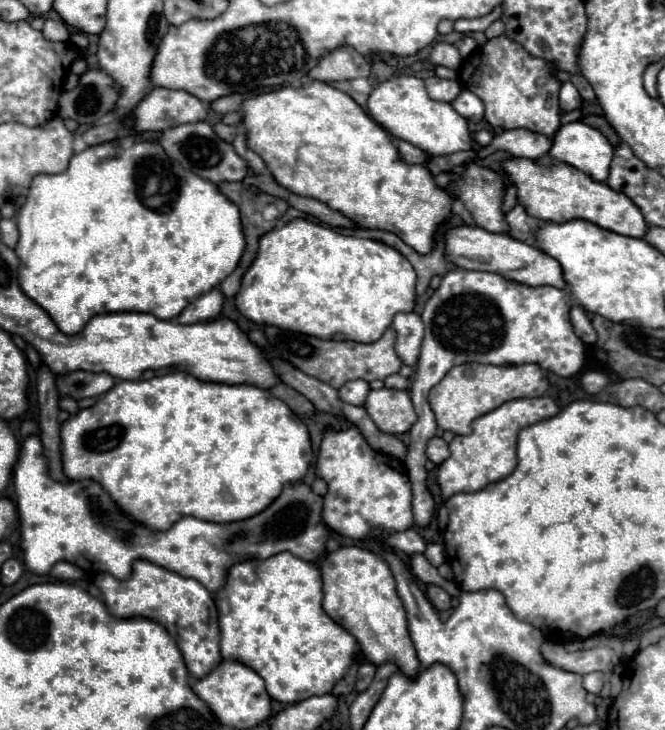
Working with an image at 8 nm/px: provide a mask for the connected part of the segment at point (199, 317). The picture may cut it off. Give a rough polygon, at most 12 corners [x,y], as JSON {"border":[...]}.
{"border":[[211,289],[183,309],[179,323],[215,319],[221,291]]}

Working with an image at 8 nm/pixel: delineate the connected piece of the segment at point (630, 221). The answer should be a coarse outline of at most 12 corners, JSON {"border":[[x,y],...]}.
{"border":[[565,163],[503,169],[531,217],[645,237],[629,197]]}

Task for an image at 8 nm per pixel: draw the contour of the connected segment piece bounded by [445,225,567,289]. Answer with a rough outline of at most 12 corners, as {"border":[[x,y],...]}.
{"border":[[481,227],[447,231],[461,269],[567,287],[559,261]]}

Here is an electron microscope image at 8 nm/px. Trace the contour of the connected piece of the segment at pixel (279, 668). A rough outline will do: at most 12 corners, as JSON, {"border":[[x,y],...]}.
{"border":[[287,551],[229,569],[223,659],[279,703],[331,693],[357,641]]}

